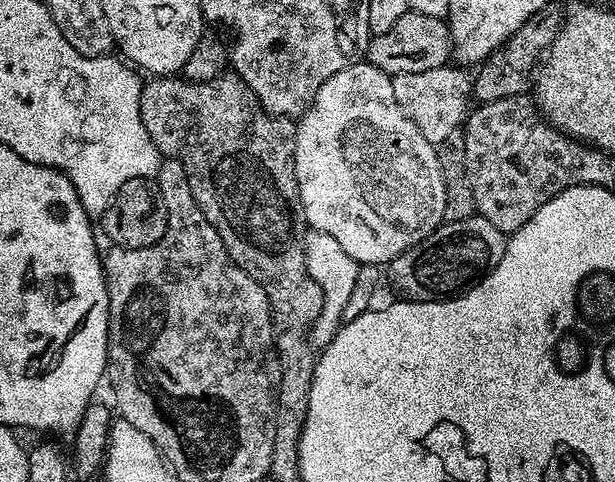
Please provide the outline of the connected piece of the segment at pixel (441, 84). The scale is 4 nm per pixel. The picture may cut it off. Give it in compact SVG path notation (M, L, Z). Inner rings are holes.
M448 64L441 68L429 68L429 72L396 74L391 79L397 104L407 118L413 120L413 124L417 124L421 136L425 136L425 140L429 140L433 147L439 147L441 140L445 140L449 132L460 129L469 113L469 107L473 102L473 78L463 70L466 69Z

